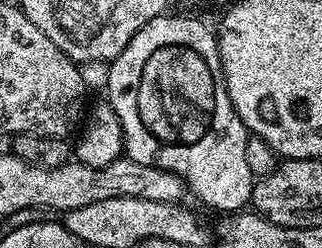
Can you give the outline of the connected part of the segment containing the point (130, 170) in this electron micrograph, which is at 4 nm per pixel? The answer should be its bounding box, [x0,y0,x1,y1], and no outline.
[65,155,185,209]

